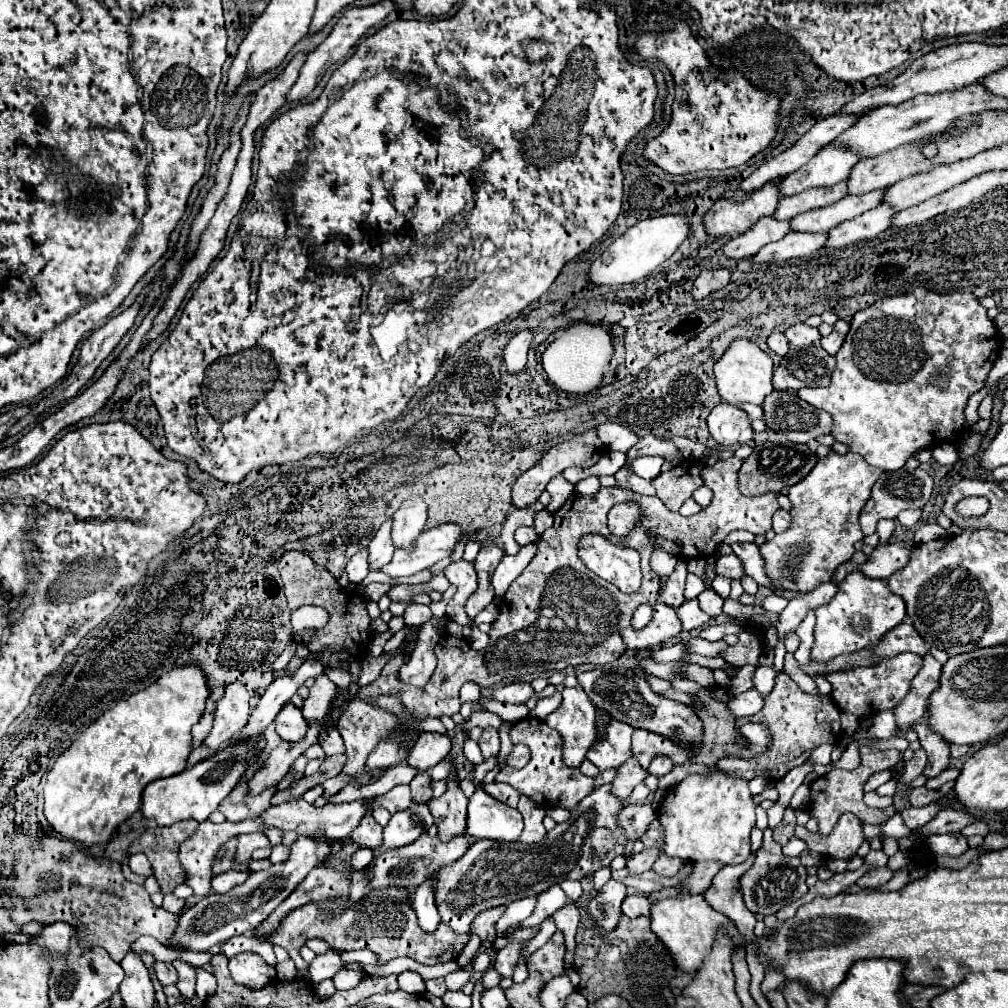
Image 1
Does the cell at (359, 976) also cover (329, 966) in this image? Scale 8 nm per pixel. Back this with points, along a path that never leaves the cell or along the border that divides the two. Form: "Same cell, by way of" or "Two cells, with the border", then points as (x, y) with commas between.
Two cells, with the border (332, 978), (334, 978), (334, 975), (338, 974), (338, 971), (341, 971), (342, 969), (345, 969), (347, 967)

